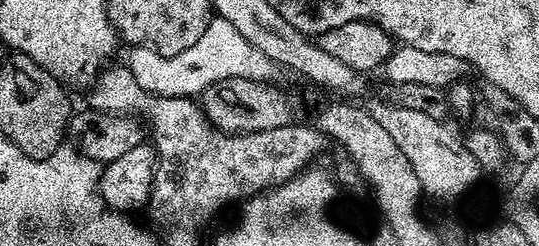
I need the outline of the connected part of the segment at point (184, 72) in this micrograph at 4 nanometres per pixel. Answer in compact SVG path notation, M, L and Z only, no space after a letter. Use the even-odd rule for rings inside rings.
M215 17L211 24L205 29L201 41L185 53L176 55L162 55L157 53L149 45L135 45L130 48L131 60L129 66L135 75L137 85L149 93L170 93L184 97L202 96L203 90L209 85L219 83L229 77L245 77L246 79L257 79L260 81L274 80L276 64L272 63L261 49L249 45L229 21Z

